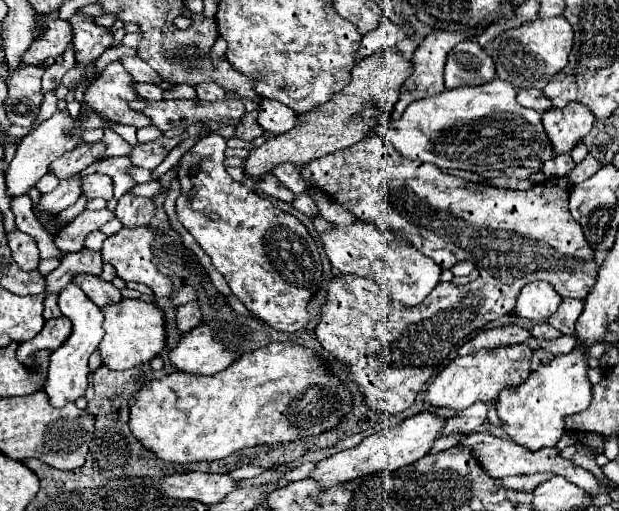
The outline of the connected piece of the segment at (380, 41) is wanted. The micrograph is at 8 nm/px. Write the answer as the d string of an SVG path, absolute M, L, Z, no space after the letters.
M383 18L381 24L373 30L373 32L367 32L361 40L361 48L359 48L359 58L365 58L365 56L371 56L373 52L379 52L379 50L387 50L387 48L393 48L397 42L401 42L405 38L405 30L403 26L397 26L393 24L391 20Z

